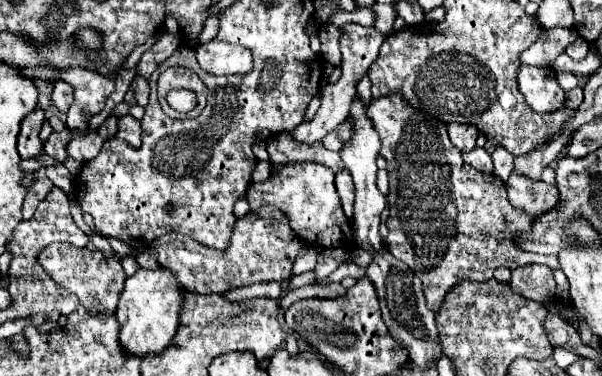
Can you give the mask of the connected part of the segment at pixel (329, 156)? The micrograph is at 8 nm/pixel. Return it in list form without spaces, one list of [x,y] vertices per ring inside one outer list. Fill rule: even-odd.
[[[289,132],[273,134],[269,138],[267,152],[269,152],[271,162],[277,162],[277,164],[295,164],[295,162],[307,162],[309,160],[309,162],[325,164],[335,174],[345,168],[341,162],[341,156],[337,152],[329,152],[321,142],[301,144]]]

